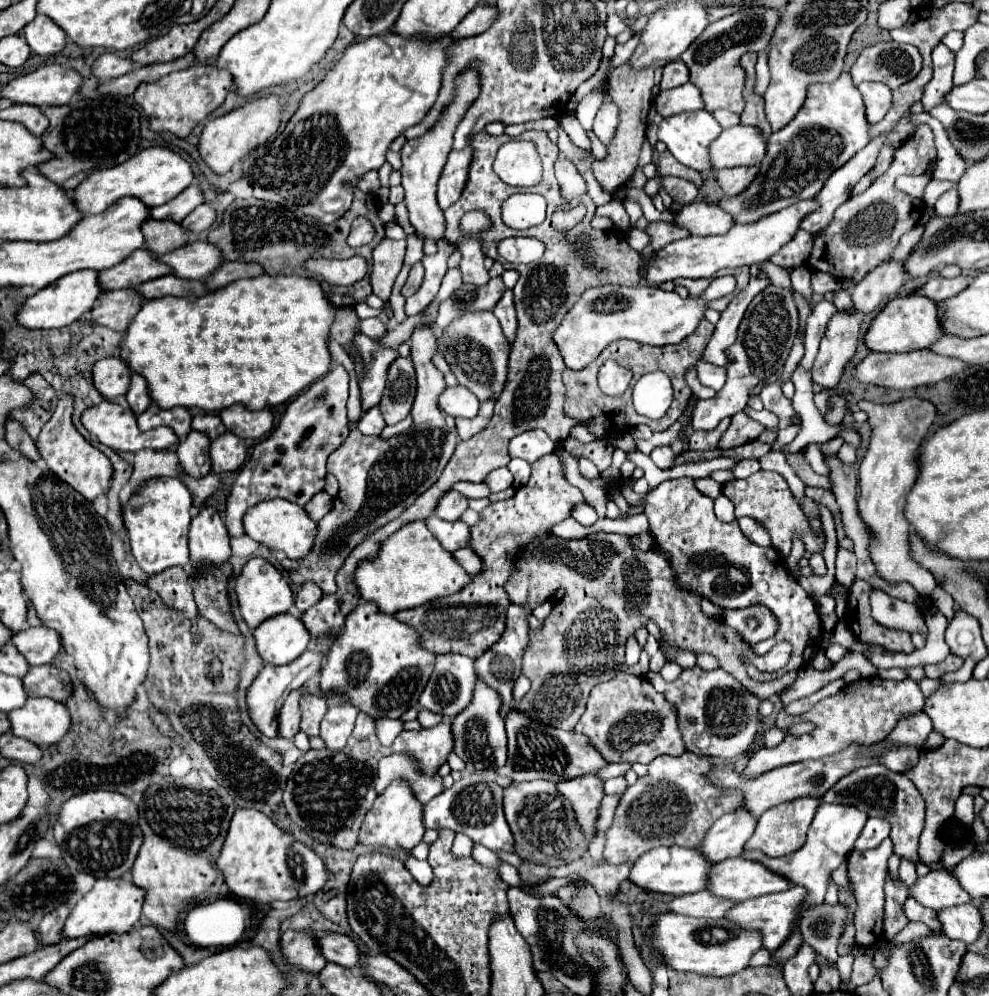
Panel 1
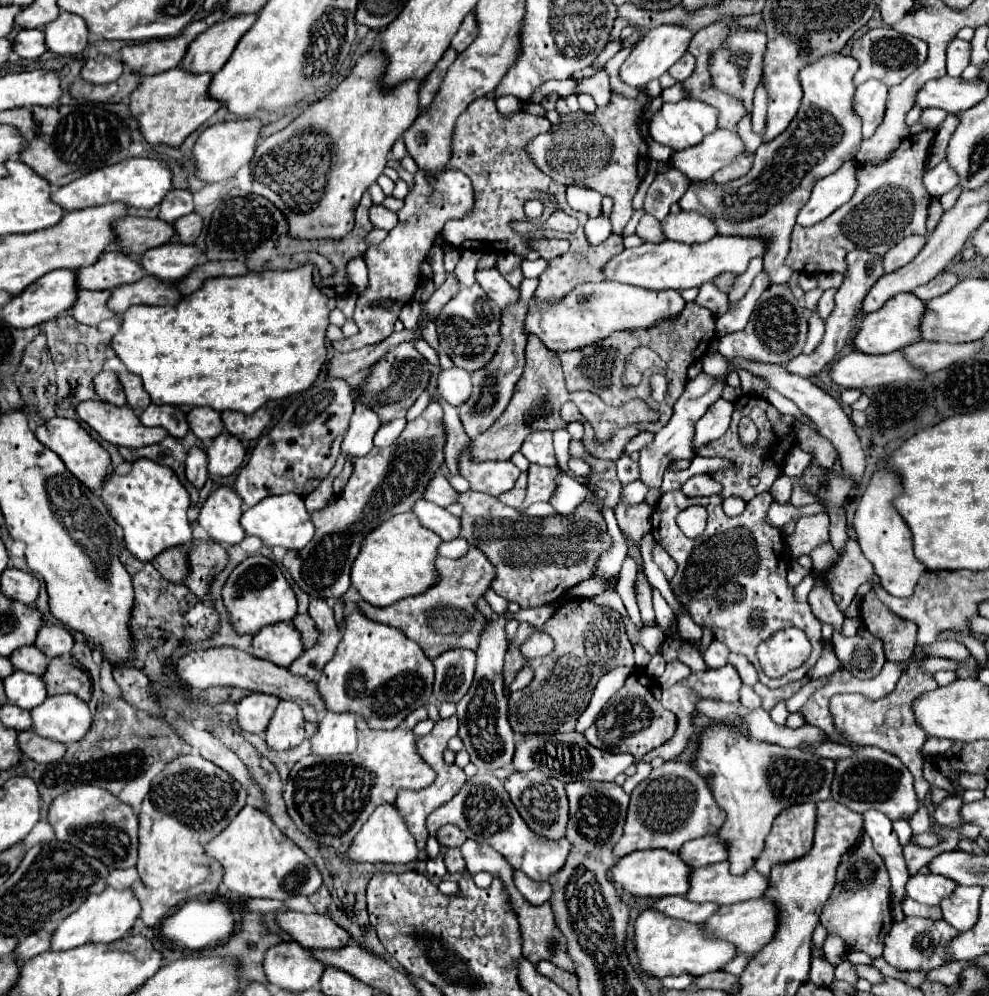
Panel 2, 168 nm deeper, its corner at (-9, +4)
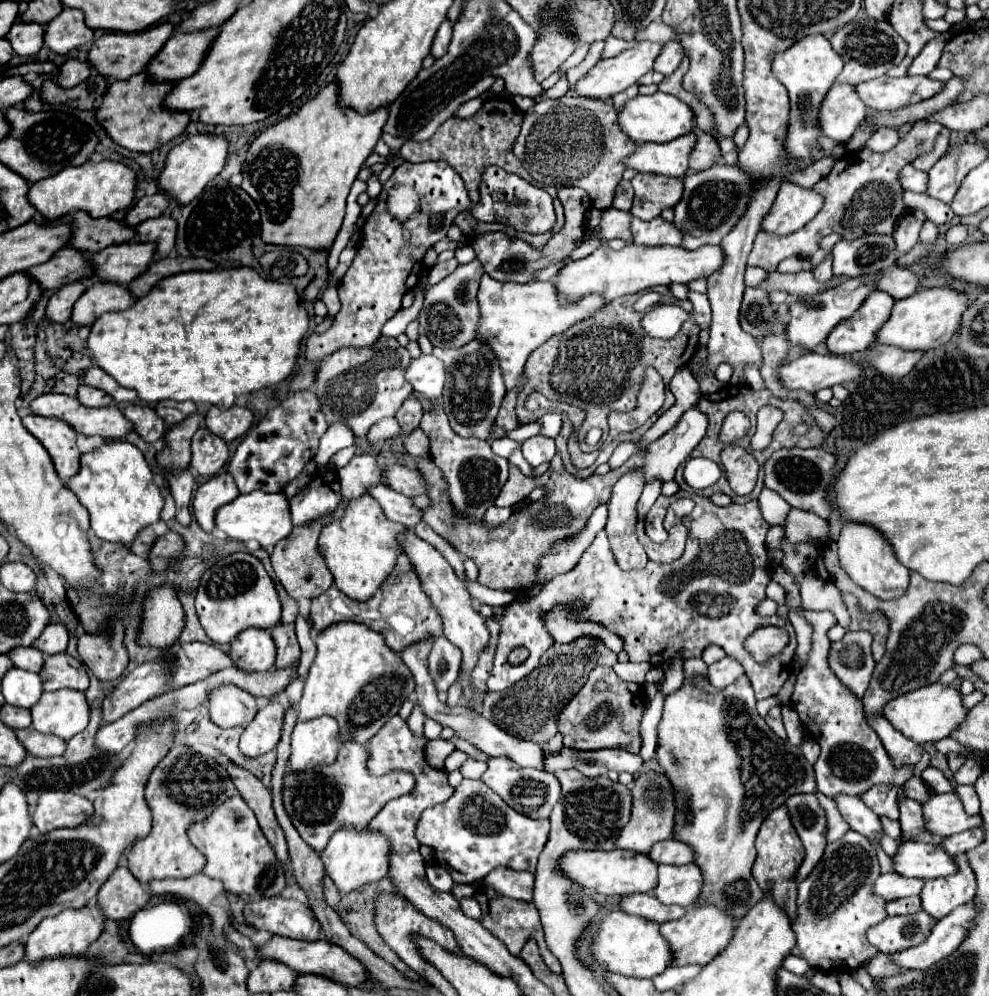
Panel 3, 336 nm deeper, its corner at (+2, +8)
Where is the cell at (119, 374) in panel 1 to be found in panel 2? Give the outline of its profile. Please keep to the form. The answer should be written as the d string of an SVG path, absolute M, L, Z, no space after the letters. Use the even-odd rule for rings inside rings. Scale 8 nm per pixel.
M98 373L96 379L94 379L94 391L96 391L96 397L100 401L106 401L106 403L112 403L116 407L122 407L126 405L126 399L124 399L124 391L118 383L118 377L114 373Z

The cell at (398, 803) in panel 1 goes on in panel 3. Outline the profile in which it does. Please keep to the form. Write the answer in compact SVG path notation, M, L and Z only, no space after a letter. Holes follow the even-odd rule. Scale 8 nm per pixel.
M345 827L337 831L325 851L321 853L321 861L325 865L327 875L335 881L337 889L343 893L349 893L365 883L373 883L383 879L389 873L389 837L381 831L369 831L369 827L357 829L357 827Z

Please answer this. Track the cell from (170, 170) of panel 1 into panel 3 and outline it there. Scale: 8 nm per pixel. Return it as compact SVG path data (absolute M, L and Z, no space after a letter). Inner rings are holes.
M89 161L81 167L69 167L57 175L51 175L49 179L41 179L41 183L33 183L29 189L29 203L49 221L61 219L63 215L79 209L87 211L89 215L103 213L99 217L109 217L115 211L125 211L131 207L135 199L135 187L137 177L131 167L115 161Z

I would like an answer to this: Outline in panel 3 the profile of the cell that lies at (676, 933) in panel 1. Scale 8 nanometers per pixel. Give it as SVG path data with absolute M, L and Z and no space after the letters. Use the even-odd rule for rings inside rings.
M613 911L601 921L601 931L593 941L593 953L611 973L645 979L661 975L675 961L675 951L671 943L665 943L659 925L651 919L641 919L625 911Z

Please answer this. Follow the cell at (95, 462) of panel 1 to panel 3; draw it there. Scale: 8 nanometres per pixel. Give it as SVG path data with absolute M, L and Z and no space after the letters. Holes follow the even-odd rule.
M39 415L23 417L23 425L47 449L63 481L77 475L77 471L81 469L81 451L75 443L77 433L73 427L59 419L47 419Z

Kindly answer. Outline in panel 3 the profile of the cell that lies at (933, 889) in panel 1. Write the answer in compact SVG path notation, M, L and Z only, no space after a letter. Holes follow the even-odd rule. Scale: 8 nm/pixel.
M887 873L877 879L877 883L873 885L873 893L883 897L885 901L893 901L901 897L919 895L923 889L923 883L925 883L923 879L909 879L897 873Z

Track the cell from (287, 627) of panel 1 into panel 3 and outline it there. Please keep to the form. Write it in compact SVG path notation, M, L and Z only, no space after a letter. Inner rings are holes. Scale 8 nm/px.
M245 629L231 643L233 659L237 659L237 667L243 671L267 671L275 665L277 647L271 637L271 631L261 629Z

